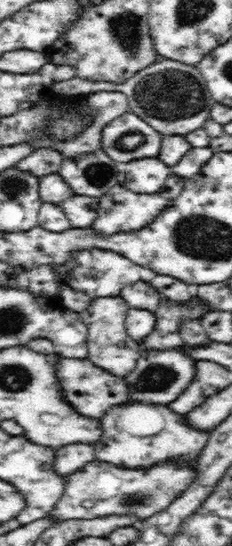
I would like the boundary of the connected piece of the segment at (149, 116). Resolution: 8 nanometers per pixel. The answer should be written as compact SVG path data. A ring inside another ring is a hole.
M161 59L147 68L139 70L123 83L93 82L83 77L71 78L65 82L55 82L53 90L63 96L79 96L97 92L119 92L128 98L128 108L141 116L147 124L151 124L161 134L189 134L193 130L203 128L203 124L211 118L213 98L203 86L204 78L200 76L196 65L186 65L171 59Z

